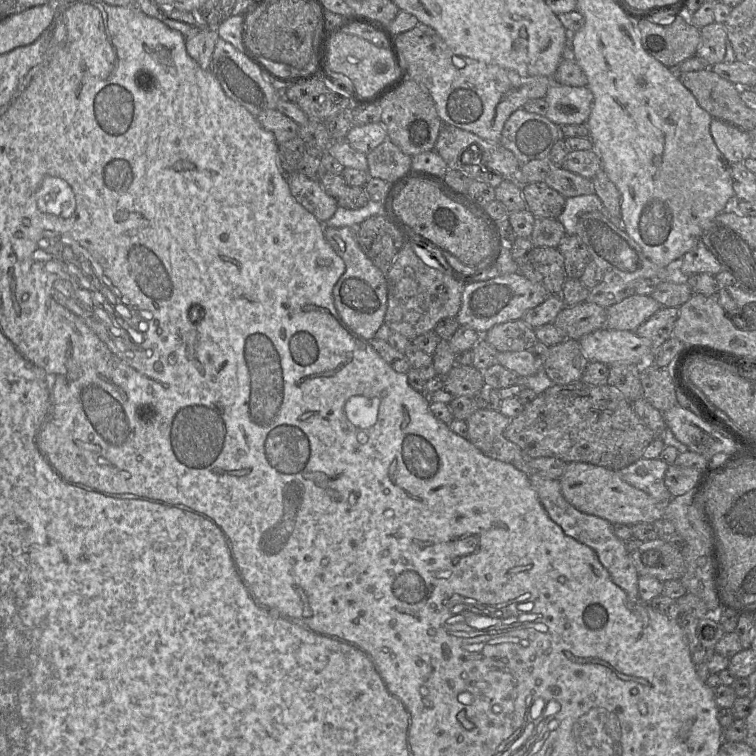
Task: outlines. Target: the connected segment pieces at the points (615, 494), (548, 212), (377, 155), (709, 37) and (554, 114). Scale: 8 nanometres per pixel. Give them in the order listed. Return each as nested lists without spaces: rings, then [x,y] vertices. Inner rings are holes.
[[[568,463],[559,479],[565,500],[580,512],[594,515],[613,524],[633,526],[638,523],[654,523],[663,518],[663,504],[623,481],[617,471],[605,467],[582,463]]]
[[[535,182],[522,186],[522,195],[526,209],[535,218],[554,218],[561,214],[566,198],[544,182]]]
[[[390,139],[384,140],[367,155],[367,173],[372,178],[380,178],[389,183],[397,184],[409,173],[411,156],[402,152]]]
[[[713,22],[700,28],[700,44],[694,56],[707,61],[709,66],[724,61],[728,37],[723,23]]]
[[[554,78],[550,80],[550,88],[545,100],[548,104],[546,117],[558,126],[584,124],[591,113],[593,94],[587,86],[574,87],[559,84]]]

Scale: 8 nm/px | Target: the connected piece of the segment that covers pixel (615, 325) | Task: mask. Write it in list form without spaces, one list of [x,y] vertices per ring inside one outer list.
[[[634,294],[607,308],[605,328],[633,331],[662,308],[651,296]]]

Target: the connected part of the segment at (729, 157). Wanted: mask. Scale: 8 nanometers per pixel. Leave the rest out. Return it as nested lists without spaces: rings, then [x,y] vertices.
[[[713,118],[710,133],[717,148],[731,165],[750,158],[752,136],[749,132]]]

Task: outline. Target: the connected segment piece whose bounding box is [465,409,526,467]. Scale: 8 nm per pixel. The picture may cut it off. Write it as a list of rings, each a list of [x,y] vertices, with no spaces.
[[[477,409],[465,420],[467,439],[485,456],[516,467],[517,464],[523,464],[526,457],[516,444],[504,436],[510,420],[499,411]]]

